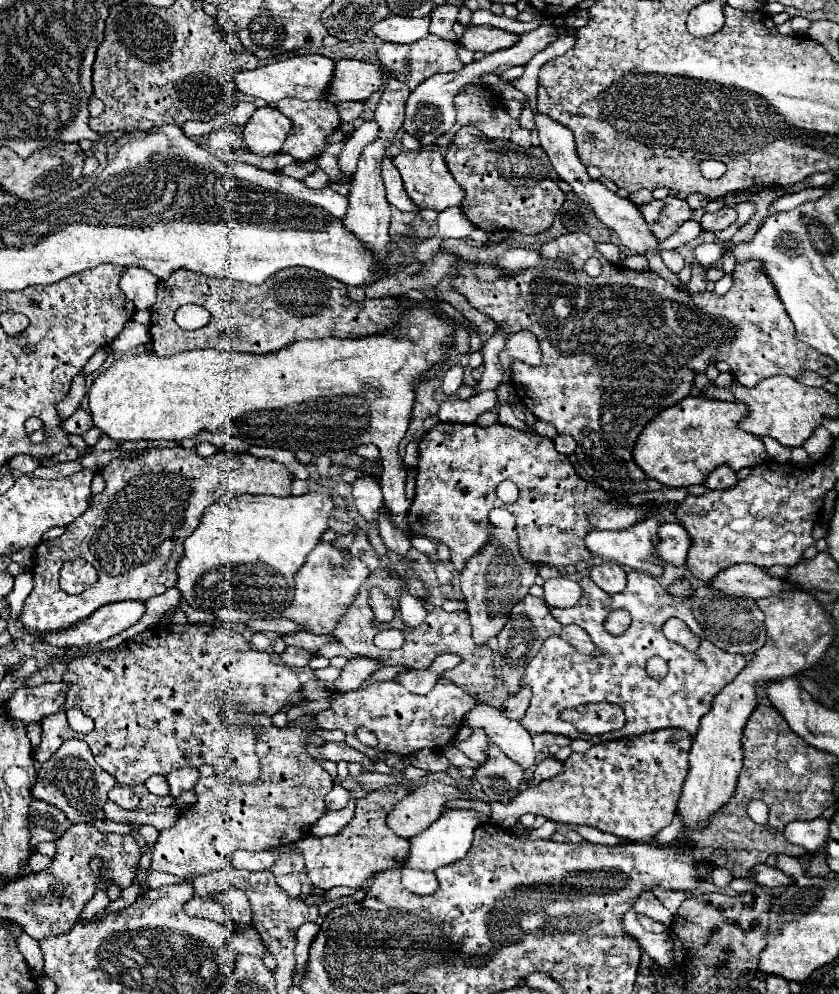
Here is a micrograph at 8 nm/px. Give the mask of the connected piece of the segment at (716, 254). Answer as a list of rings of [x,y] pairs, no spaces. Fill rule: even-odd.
[[[702,243],[702,245],[698,245],[698,247],[694,249],[696,261],[698,261],[702,267],[706,267],[706,269],[718,265],[718,261],[722,259],[724,253],[728,253],[728,249],[722,249],[722,247],[716,245],[716,243]]]

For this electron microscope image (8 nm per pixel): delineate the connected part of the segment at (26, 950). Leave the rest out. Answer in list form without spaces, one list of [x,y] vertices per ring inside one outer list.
[[[22,933],[18,937],[18,947],[20,947],[20,953],[24,955],[24,959],[28,961],[32,973],[36,977],[42,977],[44,975],[44,957],[42,957],[40,945],[32,937],[28,937],[26,933]]]

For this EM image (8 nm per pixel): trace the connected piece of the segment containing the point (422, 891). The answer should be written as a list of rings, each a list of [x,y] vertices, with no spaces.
[[[402,869],[402,885],[418,895],[432,895],[438,889],[438,879],[430,871]]]

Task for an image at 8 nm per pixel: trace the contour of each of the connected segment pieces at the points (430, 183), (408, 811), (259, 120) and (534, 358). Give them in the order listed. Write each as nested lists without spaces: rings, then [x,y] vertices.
[[[422,149],[422,151],[404,151],[398,157],[394,157],[394,165],[398,167],[408,197],[420,207],[420,209],[434,209],[444,211],[448,207],[460,207],[464,199],[464,191],[456,185],[454,177],[448,173],[448,167],[444,165],[444,157],[438,149]]]
[[[428,781],[410,795],[406,795],[394,809],[392,822],[387,825],[398,837],[414,837],[420,831],[428,829],[444,811],[444,803],[450,799],[476,799],[470,791],[462,791],[454,785],[444,785]]]
[[[276,107],[256,109],[244,127],[244,143],[254,155],[274,155],[282,149],[292,123]]]
[[[520,331],[520,333],[512,335],[508,339],[506,347],[500,351],[500,363],[502,363],[506,375],[510,375],[510,363],[516,359],[520,359],[528,365],[534,365],[534,367],[542,363],[542,353],[540,353],[540,347],[538,347],[534,333]]]

